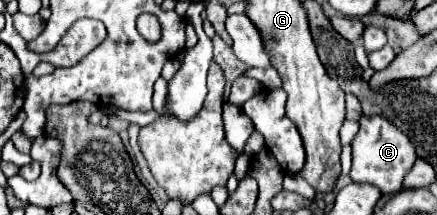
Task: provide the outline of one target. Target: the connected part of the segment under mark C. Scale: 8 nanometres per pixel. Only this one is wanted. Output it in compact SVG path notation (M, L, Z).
M362 115L358 123L360 129L352 139L352 171L350 171L352 181L372 183L386 195L402 191L404 177L418 159L414 143L382 115Z

